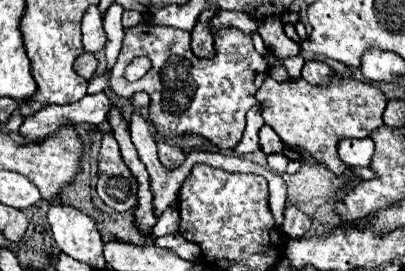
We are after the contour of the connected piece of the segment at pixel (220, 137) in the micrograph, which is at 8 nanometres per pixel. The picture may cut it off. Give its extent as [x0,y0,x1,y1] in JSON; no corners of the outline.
[110,22,268,150]

